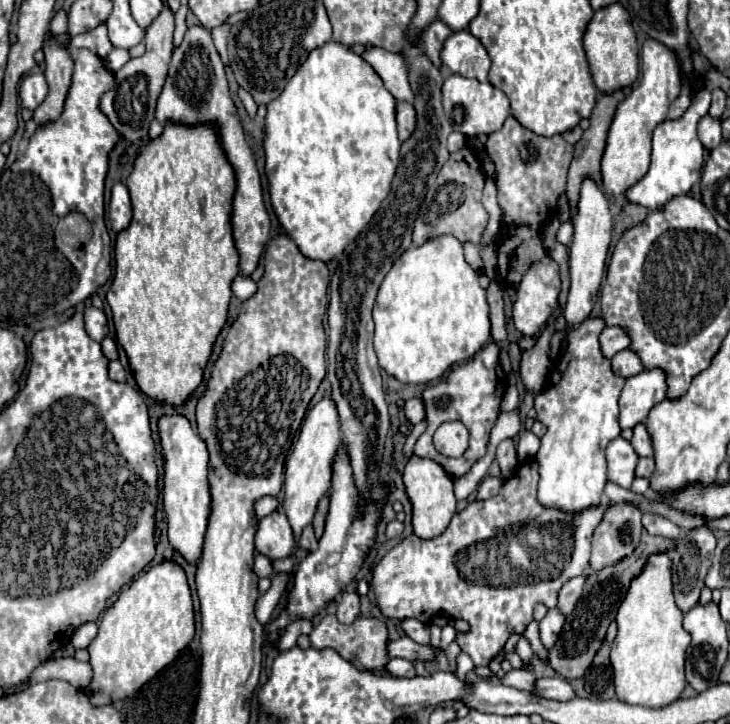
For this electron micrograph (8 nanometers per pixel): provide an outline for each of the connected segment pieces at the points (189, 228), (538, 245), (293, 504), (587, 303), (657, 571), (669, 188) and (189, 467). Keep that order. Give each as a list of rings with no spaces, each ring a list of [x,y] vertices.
[[[165,123],[163,135],[153,139],[145,147],[141,147],[141,153],[133,165],[133,173],[127,179],[127,187],[129,187],[131,203],[133,203],[133,223],[125,231],[121,231],[117,235],[117,241],[115,241],[115,277],[113,277],[113,283],[107,291],[107,303],[113,311],[117,341],[127,353],[129,367],[131,367],[131,373],[133,373],[139,389],[151,399],[165,401],[171,407],[181,407],[203,381],[203,373],[205,373],[205,367],[207,367],[209,357],[213,353],[213,345],[215,345],[223,325],[227,323],[229,301],[233,295],[231,283],[233,283],[235,275],[239,273],[239,255],[235,251],[235,243],[231,237],[231,223],[229,223],[231,199],[233,199],[233,191],[235,191],[235,173],[221,151],[219,137],[217,137],[217,131],[213,127],[209,127],[209,125],[185,127],[185,125],[177,125],[177,123]]]
[[[507,117],[503,129],[489,135],[485,143],[487,155],[495,163],[495,187],[501,207],[501,223],[507,225],[505,237],[497,245],[497,283],[501,287],[519,287],[521,277],[531,263],[541,261],[547,253],[541,241],[541,227],[551,217],[555,195],[565,191],[567,169],[573,159],[573,145],[561,135],[541,137],[525,129],[515,117]]]
[[[331,389],[325,391],[323,399],[309,409],[303,427],[299,431],[297,443],[291,449],[285,463],[285,499],[283,509],[287,519],[295,531],[295,537],[301,535],[301,529],[313,521],[319,499],[331,491],[333,477],[333,461],[341,449],[341,429],[339,429],[339,413],[335,409],[335,401],[331,399]]]
[[[585,177],[581,183],[581,193],[579,193],[579,203],[577,203],[577,213],[573,217],[573,225],[575,225],[575,235],[569,245],[571,287],[569,287],[567,305],[565,305],[565,319],[569,327],[579,327],[581,321],[589,317],[597,301],[597,293],[599,293],[599,287],[605,275],[605,261],[607,261],[611,229],[613,229],[611,203],[591,177]]]
[[[653,553],[647,559],[643,573],[631,581],[615,621],[619,631],[611,647],[611,665],[617,697],[625,703],[645,707],[673,703],[687,685],[683,667],[691,635],[683,629],[683,611],[675,605],[669,553]]]
[[[701,89],[693,95],[689,109],[679,119],[667,119],[653,131],[653,155],[647,175],[627,191],[627,199],[647,209],[661,209],[675,195],[685,195],[701,179],[703,171],[703,145],[697,137],[697,123],[707,115],[711,105],[711,91]]]
[[[181,415],[159,419],[159,437],[165,457],[165,479],[163,479],[163,505],[167,513],[167,535],[171,547],[183,555],[189,565],[197,565],[203,553],[205,527],[209,517],[209,487],[207,487],[207,465],[209,455],[205,443],[191,429],[189,421]]]

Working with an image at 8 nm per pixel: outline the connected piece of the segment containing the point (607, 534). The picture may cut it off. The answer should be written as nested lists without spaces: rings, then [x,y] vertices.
[[[613,503],[593,535],[591,571],[599,571],[607,565],[615,565],[623,557],[629,557],[639,545],[641,537],[641,509],[629,503]]]

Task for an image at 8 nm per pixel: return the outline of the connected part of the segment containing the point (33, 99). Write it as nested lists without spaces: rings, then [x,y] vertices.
[[[33,73],[33,75],[27,75],[23,81],[21,81],[21,87],[19,87],[19,99],[21,99],[21,105],[25,109],[31,109],[35,111],[47,97],[47,83],[45,83],[45,75],[43,73]]]

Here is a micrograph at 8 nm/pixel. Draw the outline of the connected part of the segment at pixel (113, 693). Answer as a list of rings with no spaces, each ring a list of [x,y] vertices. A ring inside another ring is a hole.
[[[163,561],[139,575],[129,589],[121,591],[113,607],[99,623],[99,633],[87,647],[93,679],[89,691],[91,705],[113,705],[119,699],[133,697],[151,681],[177,653],[189,645],[195,635],[195,615],[185,571],[173,561]]]

